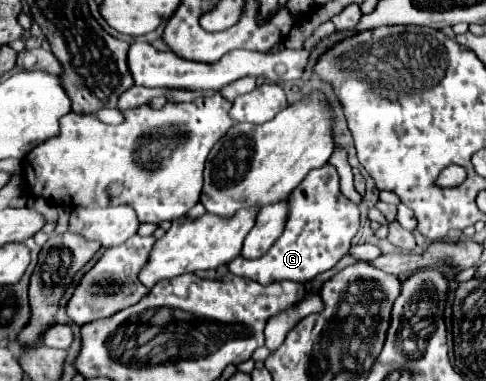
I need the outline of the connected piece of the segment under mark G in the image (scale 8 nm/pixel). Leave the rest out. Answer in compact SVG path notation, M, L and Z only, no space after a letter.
M324 164L318 170L310 170L308 176L288 196L288 216L282 236L270 246L270 250L258 260L234 260L228 270L236 276L270 284L278 280L310 282L316 274L336 266L340 258L348 254L350 240L358 232L360 212L358 206L342 196L338 186L336 168Z

